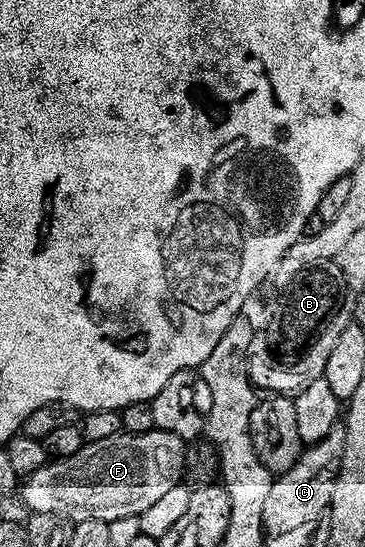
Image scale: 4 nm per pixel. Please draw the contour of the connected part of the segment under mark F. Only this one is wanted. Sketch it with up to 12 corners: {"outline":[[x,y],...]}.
{"outline":[[119,433],[20,483],[26,511],[114,522],[182,485],[187,444]]}

